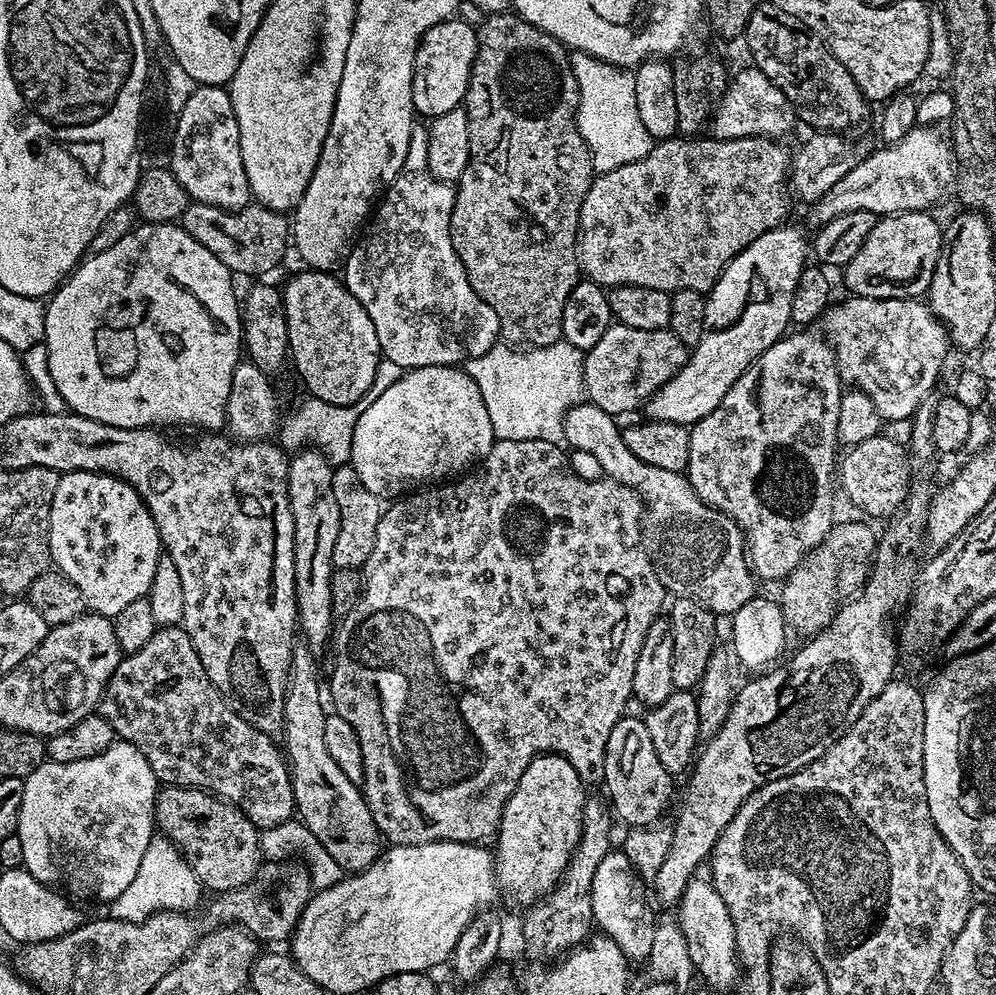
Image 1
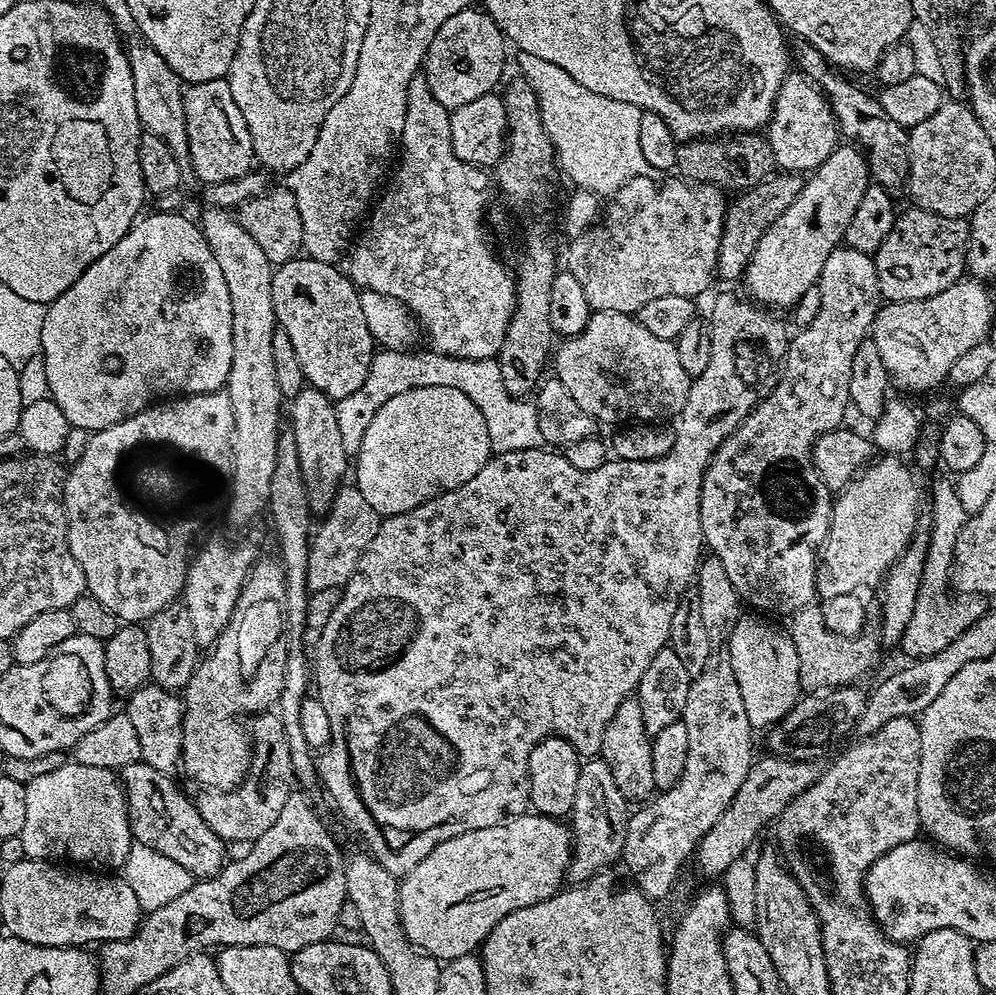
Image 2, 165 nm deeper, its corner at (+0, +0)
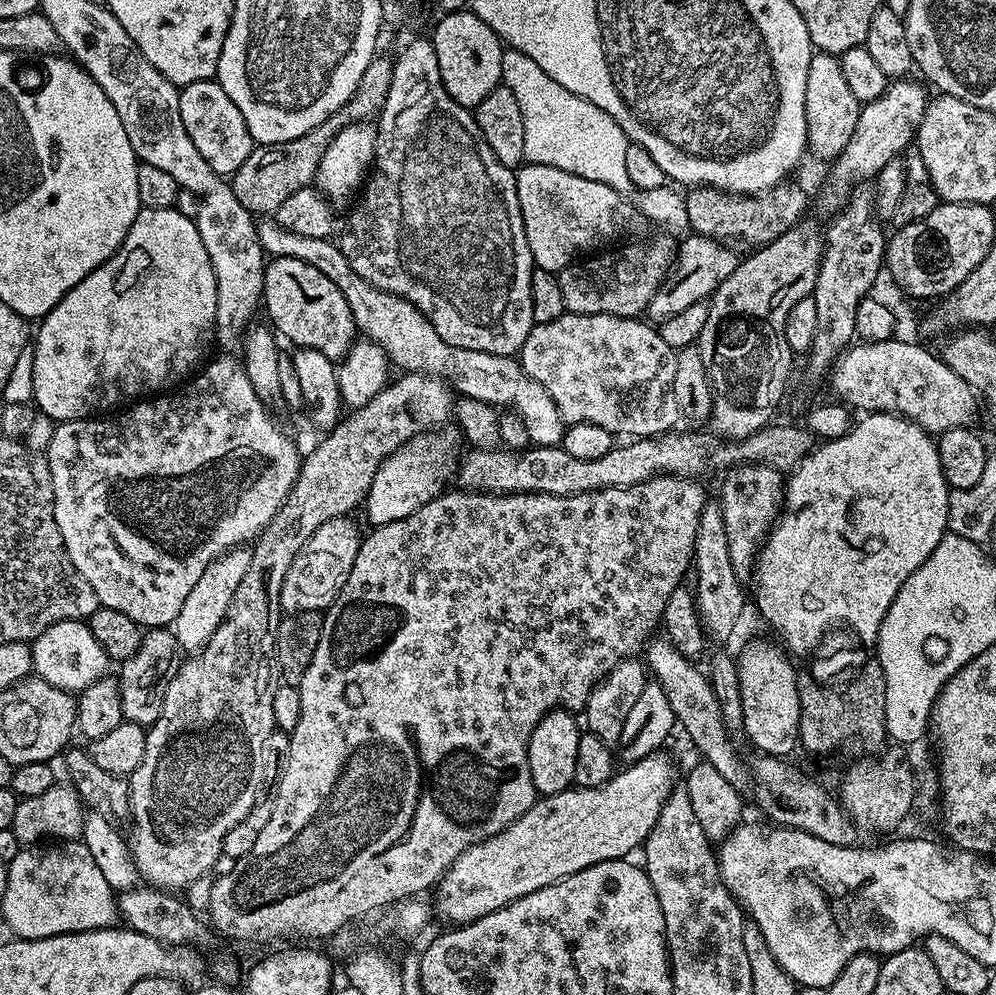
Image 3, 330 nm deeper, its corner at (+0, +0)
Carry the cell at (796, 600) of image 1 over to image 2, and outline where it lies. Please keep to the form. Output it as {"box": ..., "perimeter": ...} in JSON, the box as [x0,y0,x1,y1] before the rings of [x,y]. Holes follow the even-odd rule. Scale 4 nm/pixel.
{"box":[790,606,876,690],"perimeter":[[[816,606],[801,608],[791,613],[792,628],[790,635],[800,667],[800,683],[816,690],[843,688],[851,685],[855,676],[860,676],[872,664],[876,648],[872,644],[863,644],[863,639],[854,636],[839,636],[831,632],[823,622],[821,609]]]}

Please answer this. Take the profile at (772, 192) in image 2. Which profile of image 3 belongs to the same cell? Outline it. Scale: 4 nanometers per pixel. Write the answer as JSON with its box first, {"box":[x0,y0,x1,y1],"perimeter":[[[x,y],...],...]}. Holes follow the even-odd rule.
{"box":[646,234,741,322],"perimeter":[[[695,234],[685,235],[679,241],[678,251],[668,275],[660,281],[654,298],[650,298],[646,309],[647,319],[663,322],[674,318],[674,314],[679,314],[681,310],[694,306],[694,302],[708,300],[712,293],[718,290],[718,286],[722,286],[722,282],[726,282],[726,278],[730,278],[730,274],[734,274],[734,270],[739,266],[741,257],[735,254],[737,255],[731,247],[721,244],[718,240]]]}

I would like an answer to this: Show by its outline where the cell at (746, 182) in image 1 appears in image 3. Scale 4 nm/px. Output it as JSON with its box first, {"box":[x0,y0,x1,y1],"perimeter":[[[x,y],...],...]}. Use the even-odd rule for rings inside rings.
{"box":[558,234,674,317],"perimeter":[[[668,234],[660,235],[664,236],[658,237],[649,248],[644,244],[628,244],[625,248],[618,249],[617,252],[605,251],[603,254],[592,254],[579,262],[574,262],[569,268],[562,269],[558,273],[558,279],[562,286],[562,302],[565,309],[578,314],[639,317],[647,309],[650,298],[654,298],[660,281],[668,275],[674,263],[673,237]]]}

